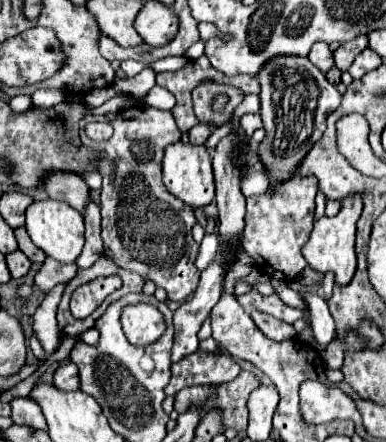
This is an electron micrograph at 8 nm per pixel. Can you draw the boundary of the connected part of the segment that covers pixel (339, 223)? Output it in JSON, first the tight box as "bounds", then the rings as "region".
{"bounds":[303,193,363,285],"region":[[[361,193],[355,195],[347,195],[343,199],[343,207],[335,217],[327,217],[323,215],[321,219],[317,219],[313,223],[313,231],[309,233],[307,243],[303,245],[303,257],[307,259],[309,267],[317,269],[319,273],[327,273],[333,271],[335,273],[335,283],[339,285],[347,285],[349,279],[353,279],[355,275],[355,267],[357,267],[357,255],[355,255],[355,231],[357,231],[357,219],[361,215],[363,209],[363,201],[361,201]]]}

